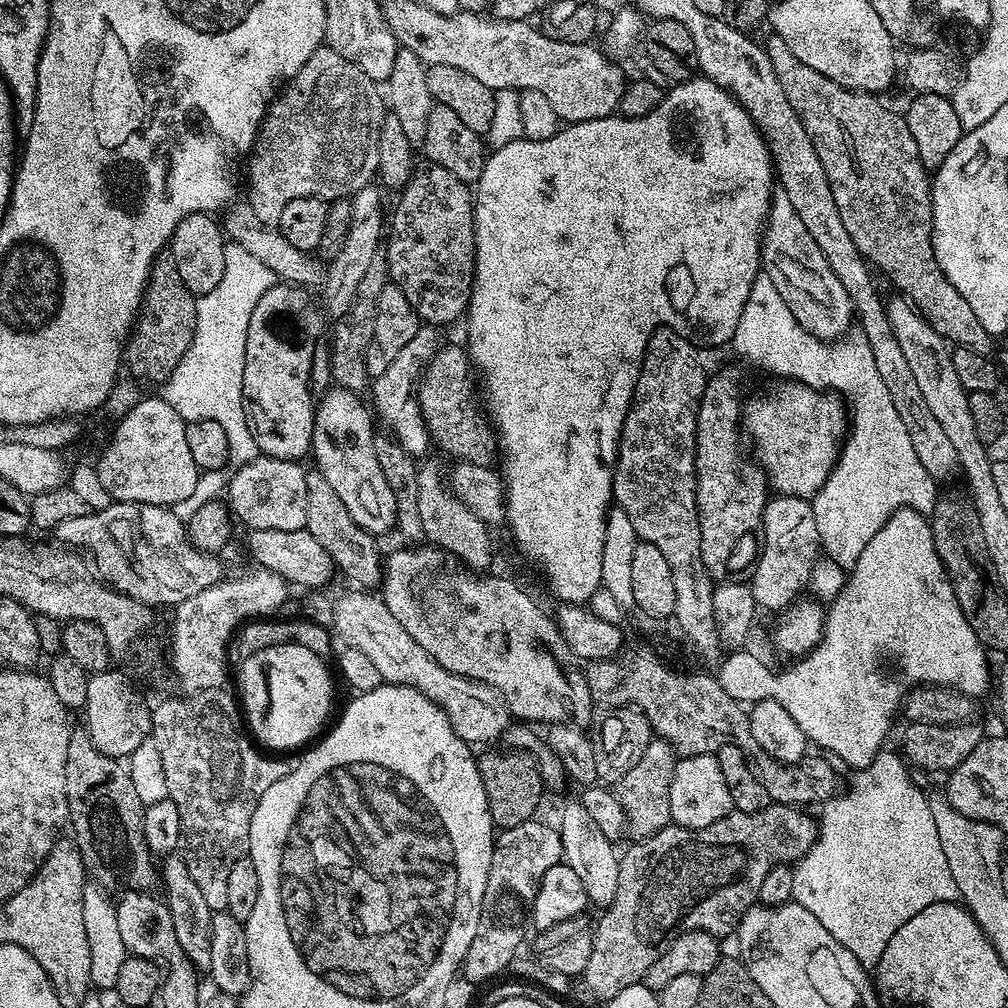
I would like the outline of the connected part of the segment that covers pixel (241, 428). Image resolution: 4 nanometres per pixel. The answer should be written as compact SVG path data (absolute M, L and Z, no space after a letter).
M226 243L226 274L222 274L222 282L218 282L214 290L197 299L194 338L176 369L162 384L162 398L174 406L184 421L213 420L226 430L228 459L236 466L261 455L258 442L254 442L254 434L250 434L246 426L246 410L242 406L242 370L250 314L254 314L258 298L262 298L262 294L266 294L266 290L275 283L277 278L270 266L258 262L250 250Z

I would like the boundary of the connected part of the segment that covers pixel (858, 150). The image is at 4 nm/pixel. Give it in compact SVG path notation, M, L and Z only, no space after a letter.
M772 34L769 37L766 51L770 66L774 66L774 74L778 74L778 82L782 82L782 90L786 90L790 106L794 106L802 126L806 126L806 134L810 134L814 154L818 154L818 162L822 162L822 170L826 170L834 203L838 206L838 214L842 214L842 226L846 226L846 234L850 234L854 246L858 246L861 256L869 265L877 264L905 292L901 293L949 345L969 348L991 357L994 343L992 333L986 330L986 326L982 326L982 322L978 322L978 314L974 314L970 302L966 302L966 298L954 290L938 266L932 245L930 172L918 154L918 145L914 142L914 134L910 134L907 119L903 115L895 116L873 93L854 92L826 78L826 74L818 74L818 70L806 66L806 62L798 62L790 46L786 46L780 36Z

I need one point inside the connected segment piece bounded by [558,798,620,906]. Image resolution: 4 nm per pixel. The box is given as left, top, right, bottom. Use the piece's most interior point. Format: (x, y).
(587, 851)

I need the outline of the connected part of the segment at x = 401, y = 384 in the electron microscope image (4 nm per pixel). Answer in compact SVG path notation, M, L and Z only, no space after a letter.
M421 326L418 334L414 334L414 338L410 338L408 345L398 353L398 358L394 358L388 369L382 370L382 374L374 377L370 384L370 404L379 423L381 420L389 428L385 429L413 458L423 457L423 452L430 448L428 427L420 413L420 404L416 401L416 389L420 377L424 375L424 368L442 346L442 339L436 332L439 331L435 327Z

